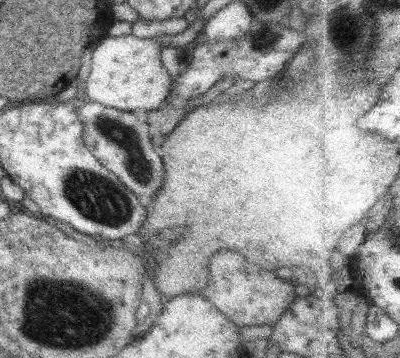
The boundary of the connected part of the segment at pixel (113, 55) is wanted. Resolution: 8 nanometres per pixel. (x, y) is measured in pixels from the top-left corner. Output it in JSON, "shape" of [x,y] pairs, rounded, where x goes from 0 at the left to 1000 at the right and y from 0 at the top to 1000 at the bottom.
{"shape":[[[328,95],[258,101],[230,142],[225,201],[203,229],[213,277],[275,302],[330,310],[350,330],[400,302],[428,246],[428,218],[400,168],[408,123],[398,106],[345,106]]]}

